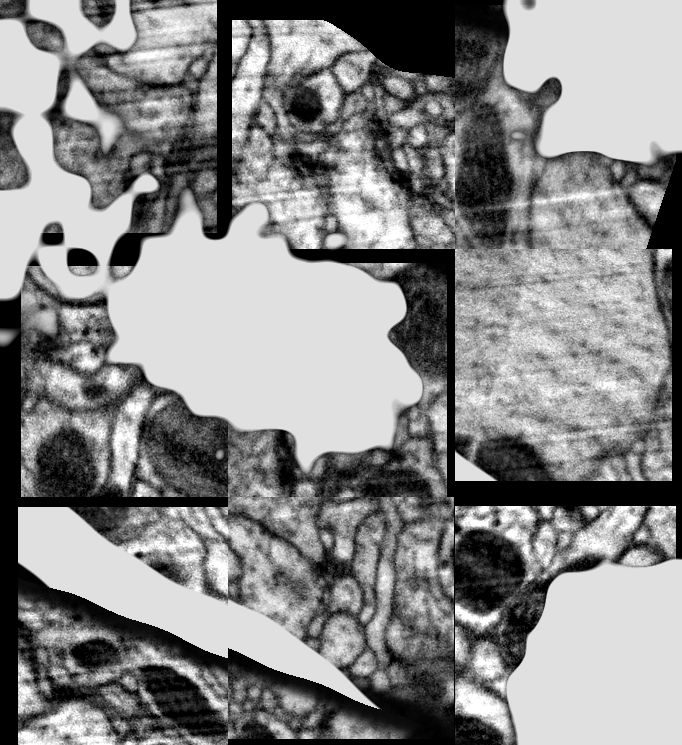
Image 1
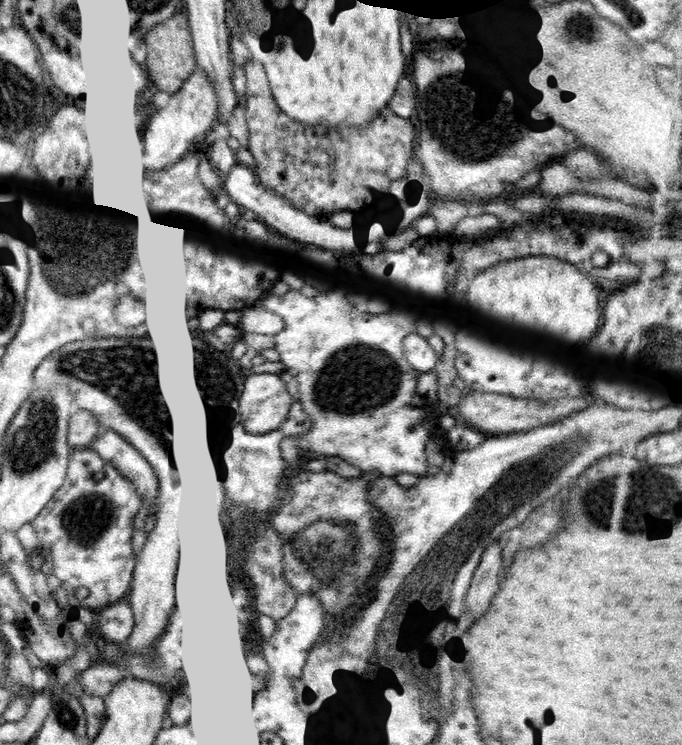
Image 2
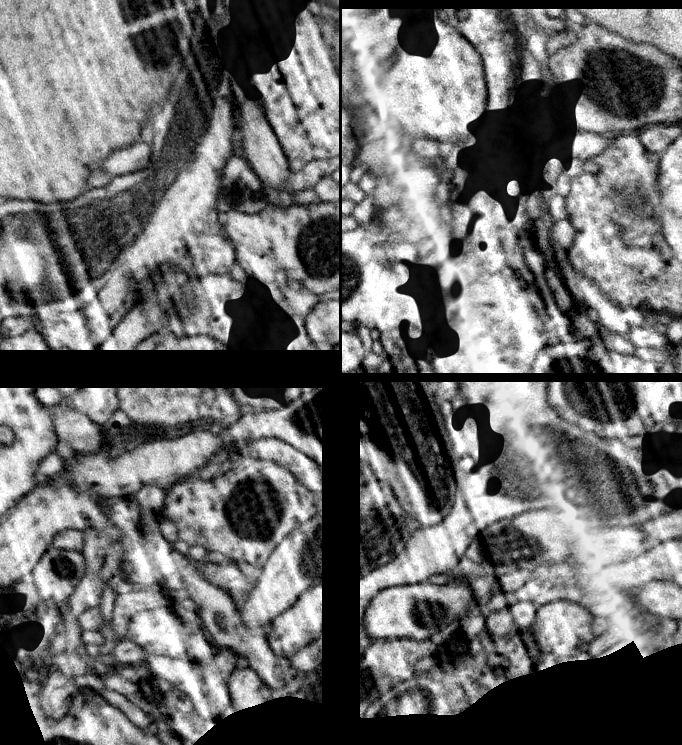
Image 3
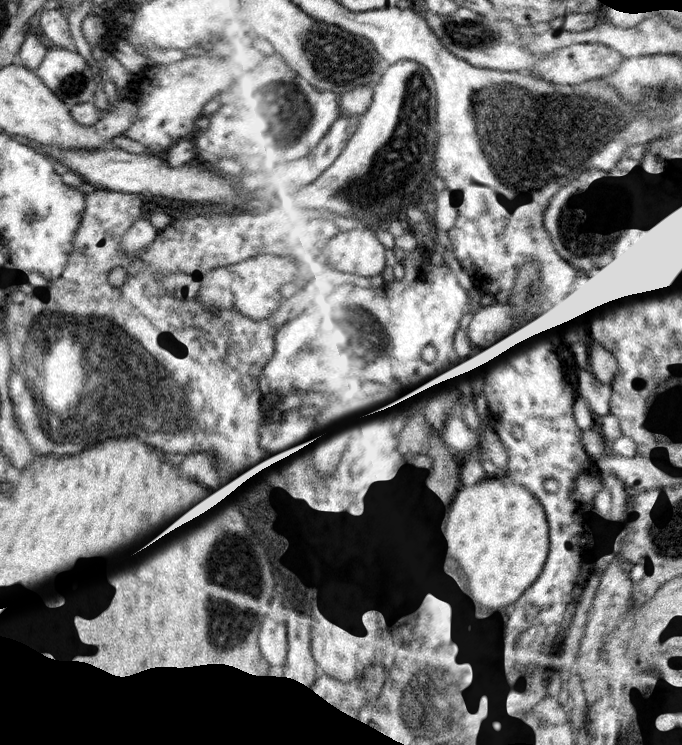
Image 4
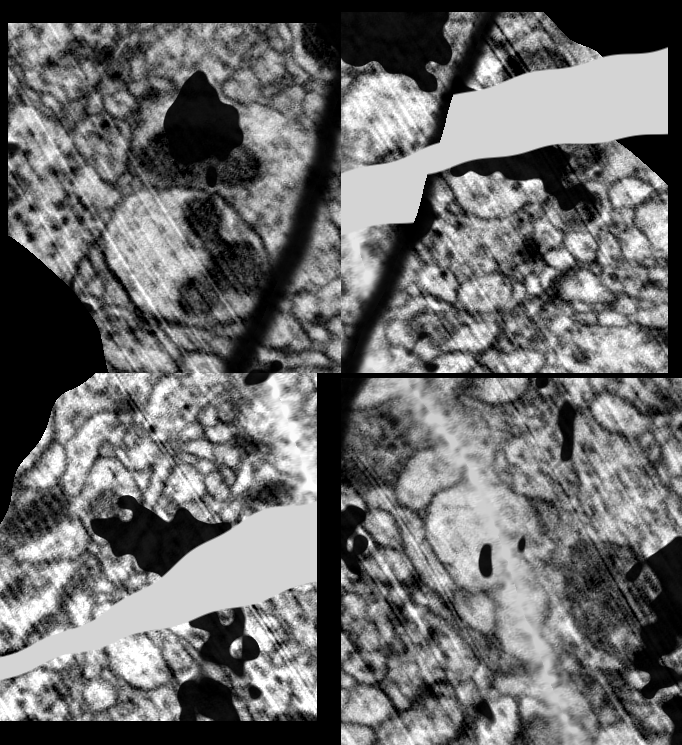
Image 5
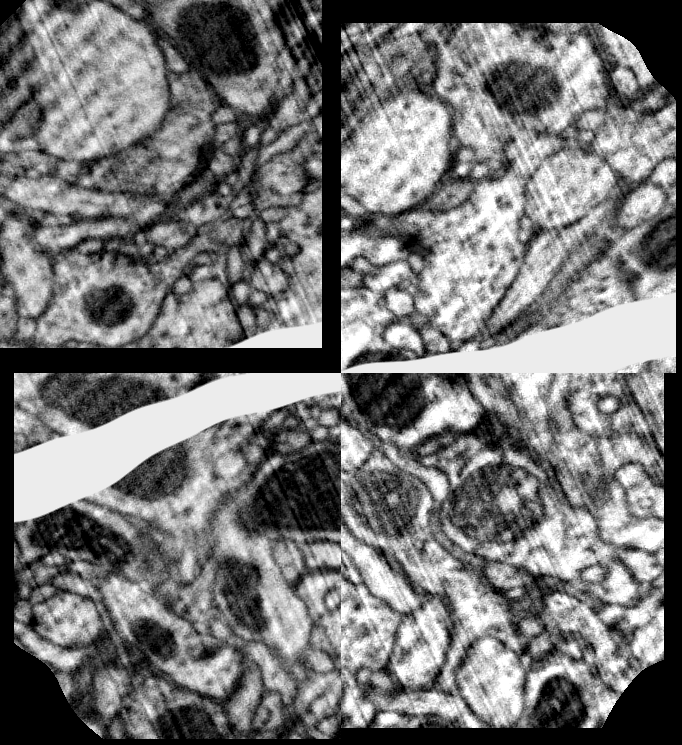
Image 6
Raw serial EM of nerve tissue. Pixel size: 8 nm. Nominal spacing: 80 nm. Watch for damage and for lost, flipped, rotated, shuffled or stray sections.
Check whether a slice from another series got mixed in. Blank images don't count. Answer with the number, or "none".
5

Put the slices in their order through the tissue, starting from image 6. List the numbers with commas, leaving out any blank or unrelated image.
6, 2, 3, 4, 1

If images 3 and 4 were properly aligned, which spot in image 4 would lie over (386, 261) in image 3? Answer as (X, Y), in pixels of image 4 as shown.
(425, 356)

